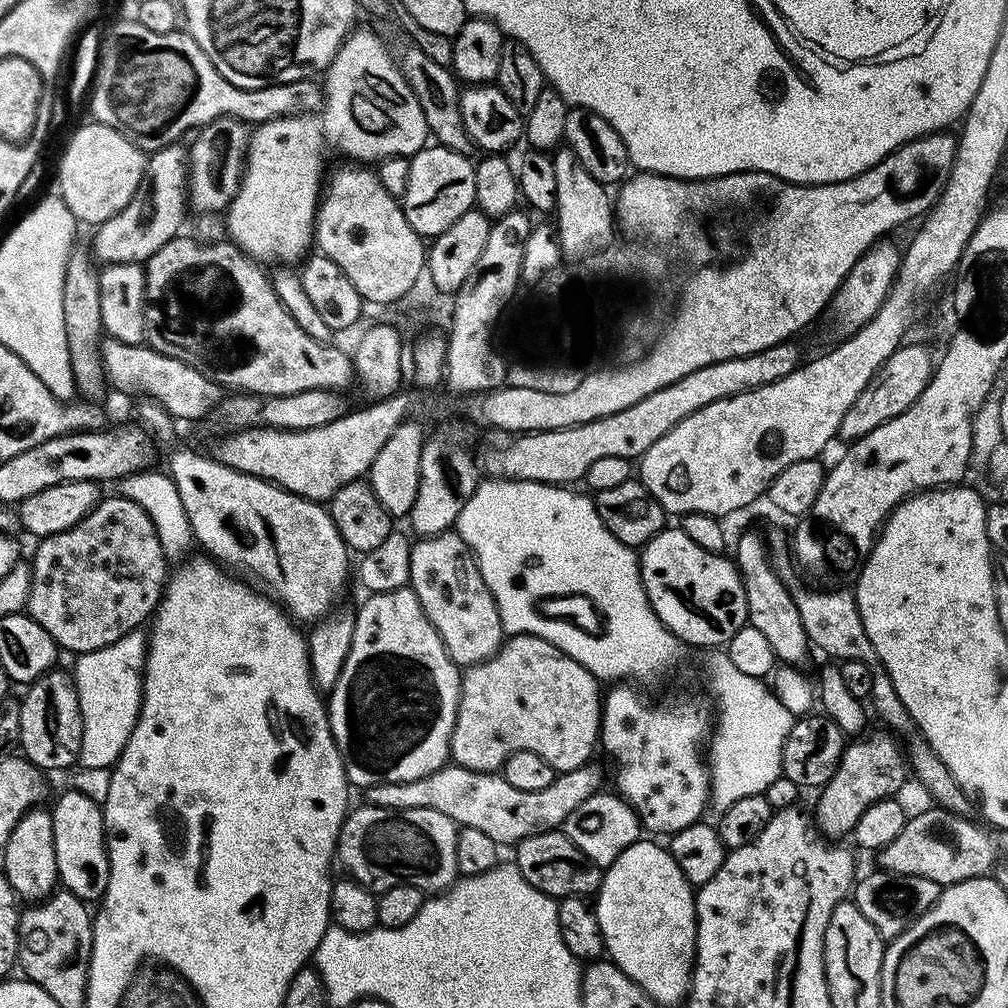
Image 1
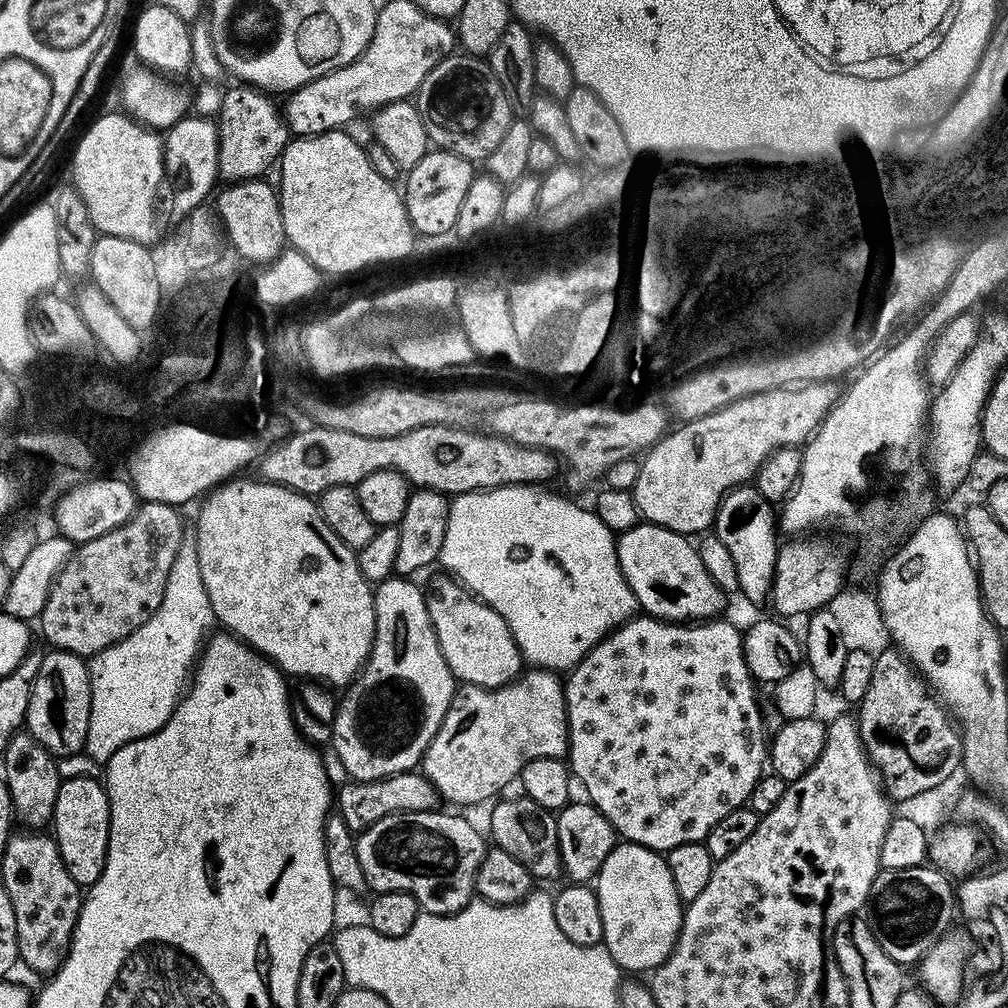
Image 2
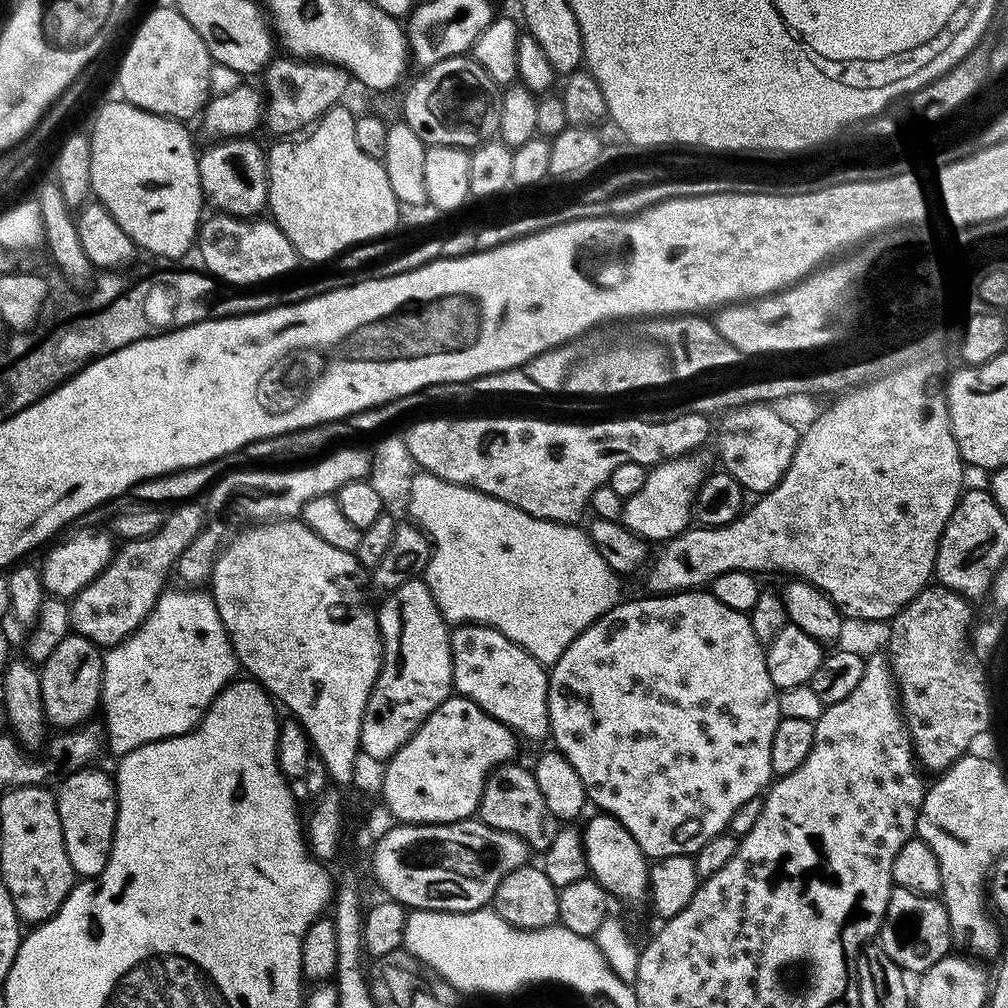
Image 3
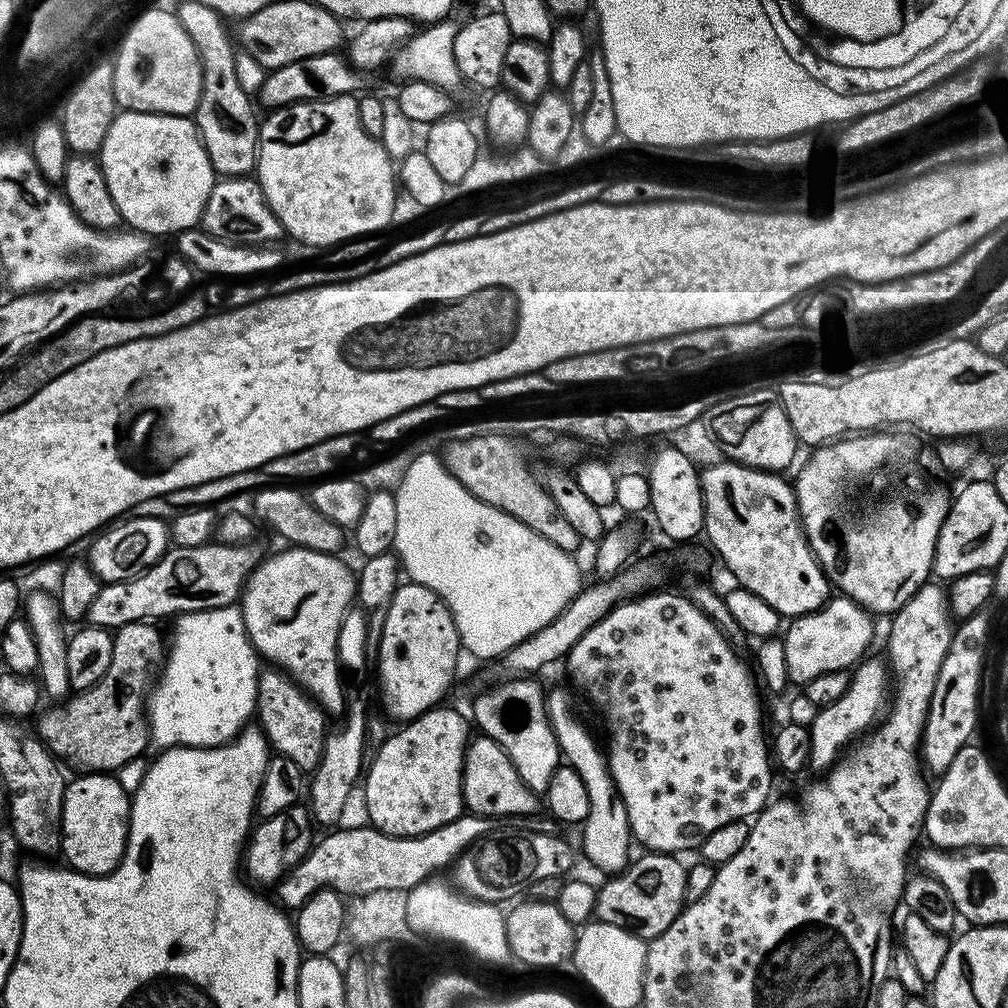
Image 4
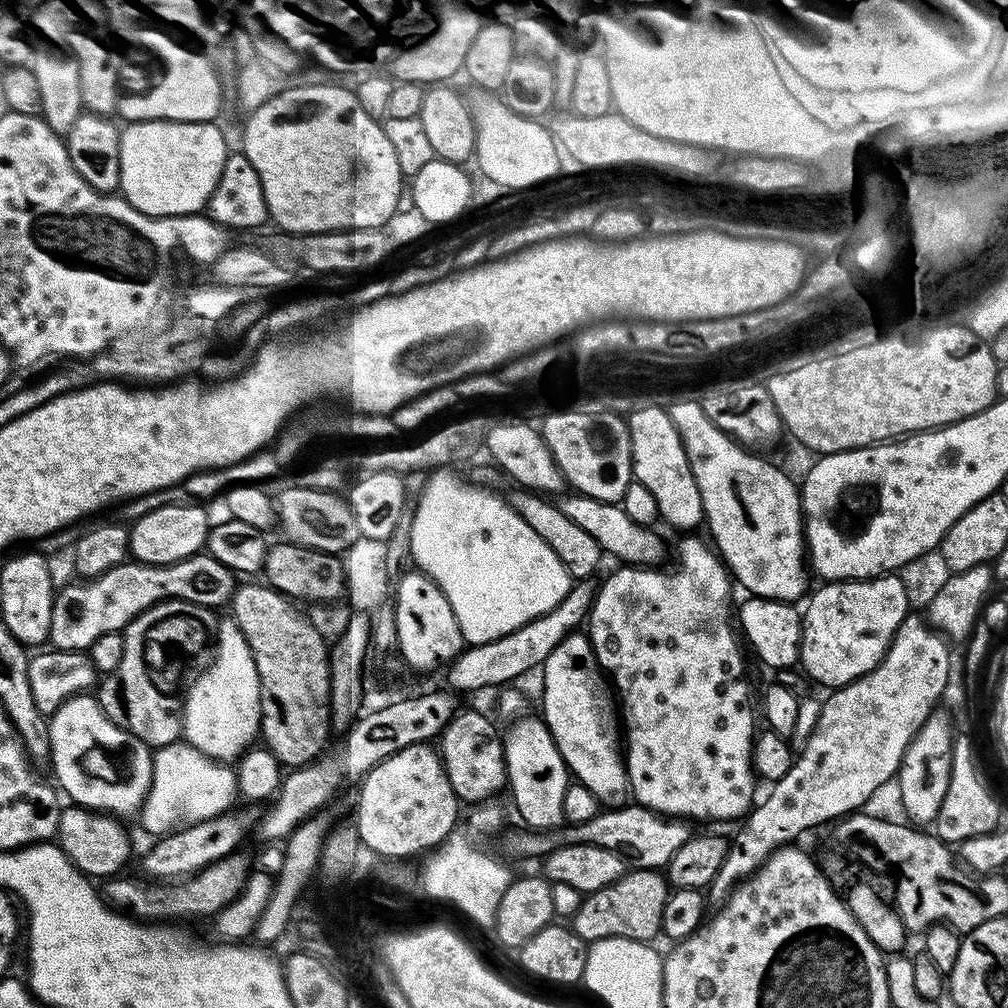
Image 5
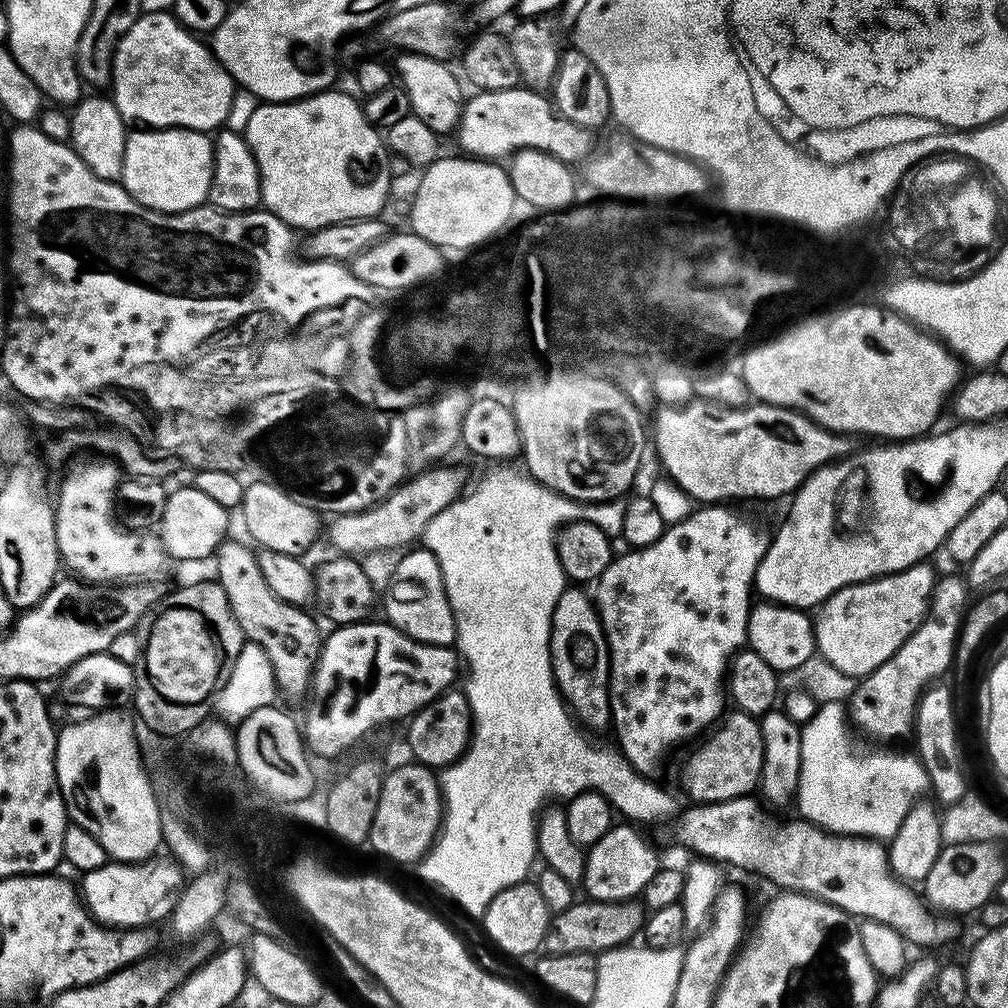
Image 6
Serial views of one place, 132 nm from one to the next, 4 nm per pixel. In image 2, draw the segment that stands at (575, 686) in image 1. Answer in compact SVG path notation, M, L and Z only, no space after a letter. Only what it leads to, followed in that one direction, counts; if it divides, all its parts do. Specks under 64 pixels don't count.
M533 667L528 671L501 688L473 684L457 687L446 718L442 718L442 726L424 751L422 761L424 777L434 785L441 801L449 800L452 804L491 801L519 777L526 762L534 758L567 757L568 715L561 677L546 668Z

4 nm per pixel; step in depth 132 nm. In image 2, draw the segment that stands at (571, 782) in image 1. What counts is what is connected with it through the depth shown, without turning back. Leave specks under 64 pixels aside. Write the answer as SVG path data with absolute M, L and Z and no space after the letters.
M413 770L394 774L386 779L370 781L353 781L347 783L336 792L336 808L353 832L361 832L374 822L380 821L390 814L403 812L426 812L435 809L438 804L438 793L434 785L424 777L423 771Z

